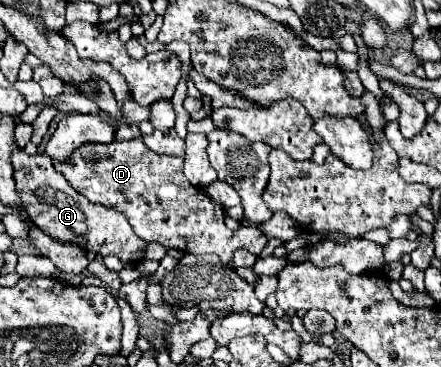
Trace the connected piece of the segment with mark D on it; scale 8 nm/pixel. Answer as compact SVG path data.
M134 138L134 140L124 140L124 142L110 142L110 144L84 144L82 148L78 148L72 154L70 164L56 164L56 160L52 160L58 172L64 172L64 176L68 178L68 182L80 192L84 194L90 202L96 204L104 204L108 208L116 208L118 212L126 214L126 218L130 220L134 232L146 240L146 242L160 242L168 248L176 248L182 252L190 252L190 254L216 254L220 260L224 260L224 264L230 264L232 256L236 250L244 248L248 252L260 252L266 246L266 236L250 234L250 228L240 226L238 230L230 230L230 228L222 228L224 226L224 208L220 204L216 204L212 198L206 196L206 192L202 188L192 186L186 176L182 174L182 158L174 158L174 156L160 156L152 150L146 148L146 144L142 142L142 138Z

